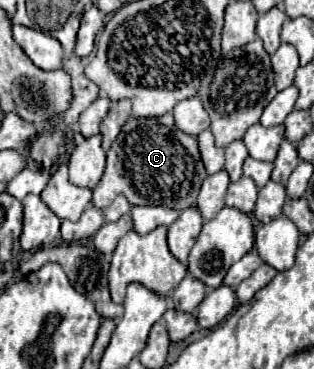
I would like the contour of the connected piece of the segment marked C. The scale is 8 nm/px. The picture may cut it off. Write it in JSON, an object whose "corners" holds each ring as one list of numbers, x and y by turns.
{"corners":[[171,113,151,119,129,117,107,151,105,175,93,189,93,205,105,209,117,195,125,195,131,205,165,205,183,211,195,205,197,191,205,177,207,173,197,149,197,139,179,131]]}

